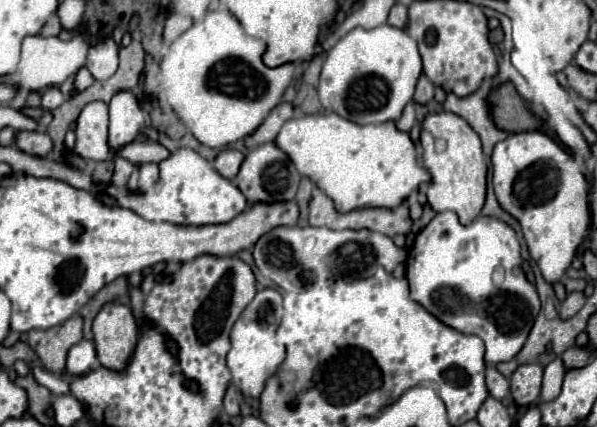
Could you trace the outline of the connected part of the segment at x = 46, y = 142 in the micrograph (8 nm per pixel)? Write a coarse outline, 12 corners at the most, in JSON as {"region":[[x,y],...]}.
{"region":[[20,131],[16,147],[28,155],[46,157],[52,139],[42,131]]}

